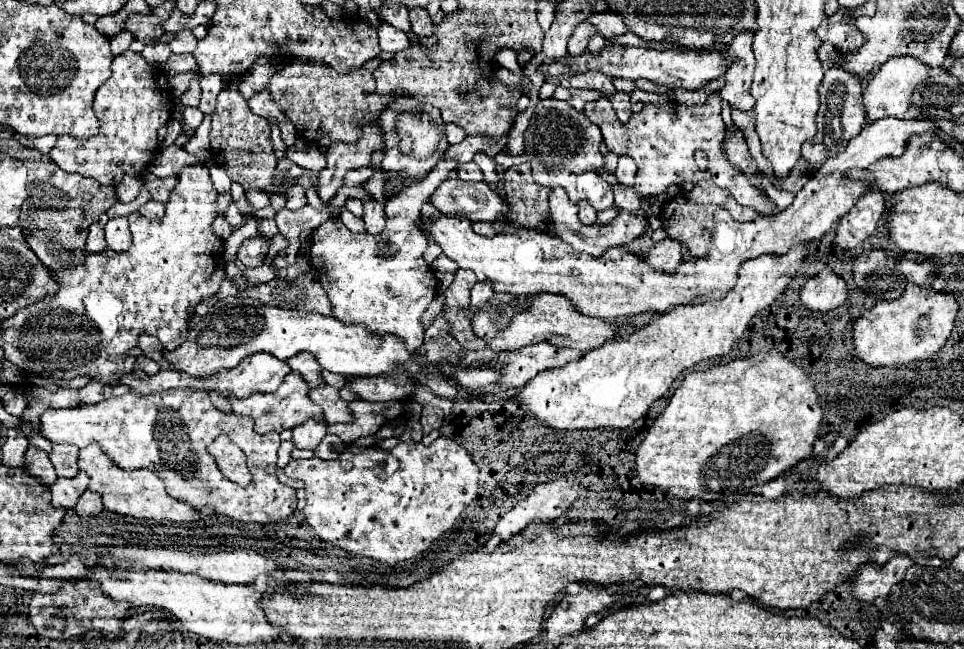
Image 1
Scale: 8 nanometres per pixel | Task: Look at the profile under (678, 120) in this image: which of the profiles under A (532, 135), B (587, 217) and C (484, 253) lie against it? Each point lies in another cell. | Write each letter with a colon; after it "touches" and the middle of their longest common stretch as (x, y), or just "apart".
A: touches (595, 124)
B: apart
C: touches (769, 217)

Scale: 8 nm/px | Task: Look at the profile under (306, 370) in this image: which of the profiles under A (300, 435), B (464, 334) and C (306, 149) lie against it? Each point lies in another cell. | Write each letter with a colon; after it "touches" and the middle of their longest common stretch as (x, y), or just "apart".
A: apart
B: apart
C: apart

